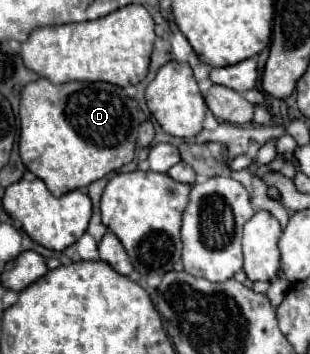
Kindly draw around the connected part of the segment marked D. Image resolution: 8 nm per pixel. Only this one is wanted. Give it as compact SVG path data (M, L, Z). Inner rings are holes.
M38 79L34 83L28 83L22 91L22 97L20 97L20 141L18 141L20 157L22 157L22 163L26 165L26 169L30 173L34 173L38 179L42 179L46 183L46 187L50 189L50 193L56 195L56 197L60 197L68 191L86 187L86 185L106 177L108 173L120 169L122 165L130 163L134 159L136 137L138 137L138 109L134 105L134 101L124 93L122 87L116 87L116 85L110 85L110 83L62 83L62 85L54 85L48 79Z

